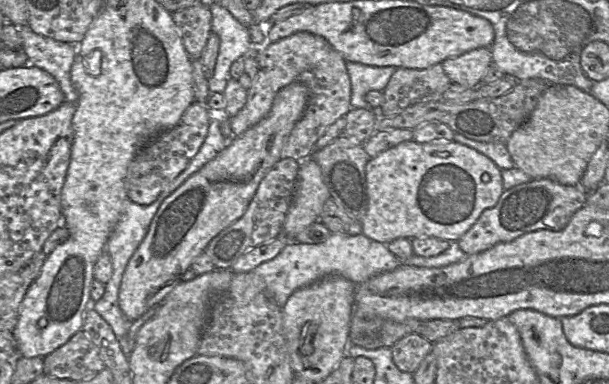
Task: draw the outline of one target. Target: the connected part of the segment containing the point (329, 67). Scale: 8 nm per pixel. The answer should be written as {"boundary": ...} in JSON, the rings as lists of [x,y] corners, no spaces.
{"boundary":[[[298,32],[270,43],[254,54],[258,72],[248,89],[247,102],[243,109],[230,120],[234,137],[239,137],[258,124],[270,112],[277,93],[285,86],[298,82],[308,89],[307,106],[296,123],[284,146],[282,157],[296,161],[308,159],[316,149],[317,141],[327,129],[352,109],[351,82],[346,60],[323,37],[310,32]]]}

